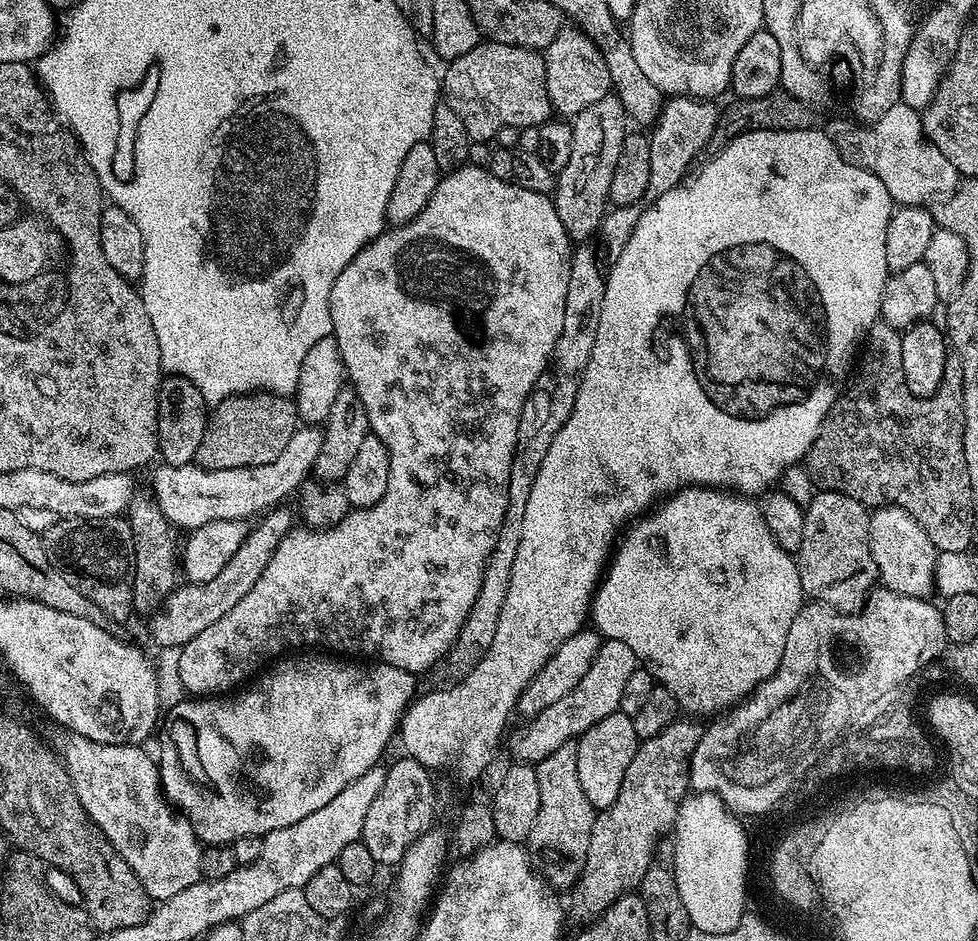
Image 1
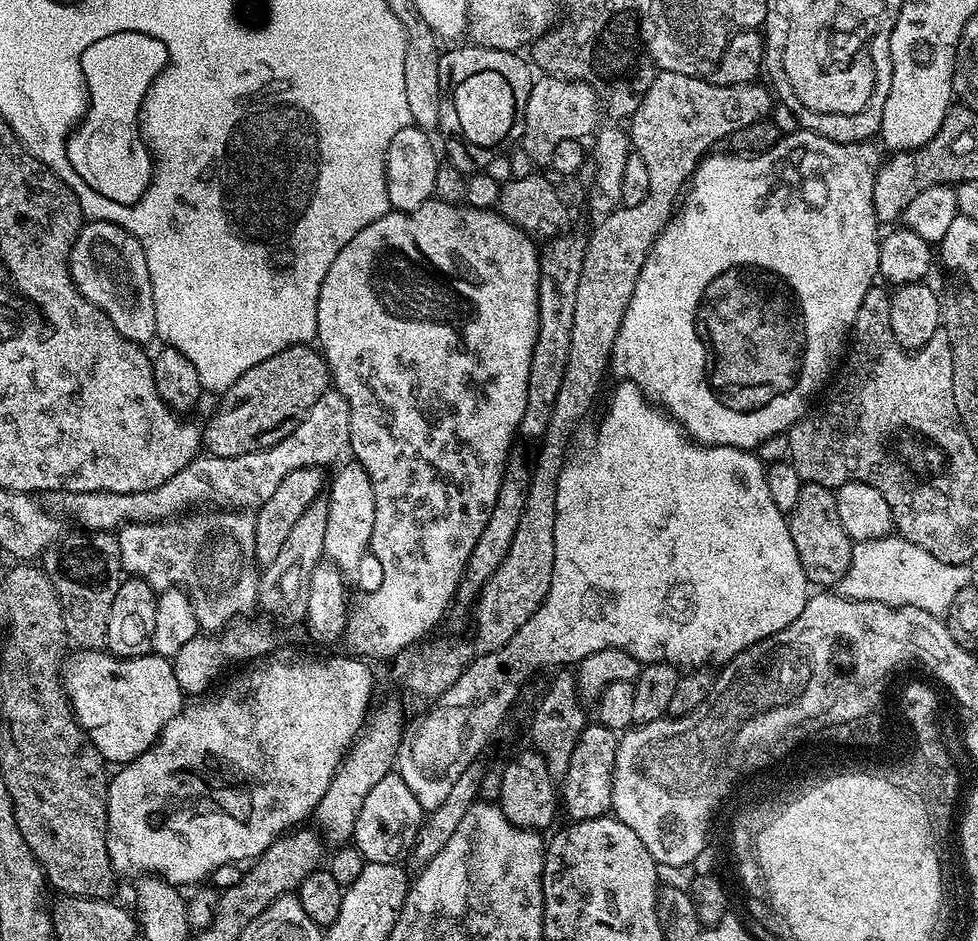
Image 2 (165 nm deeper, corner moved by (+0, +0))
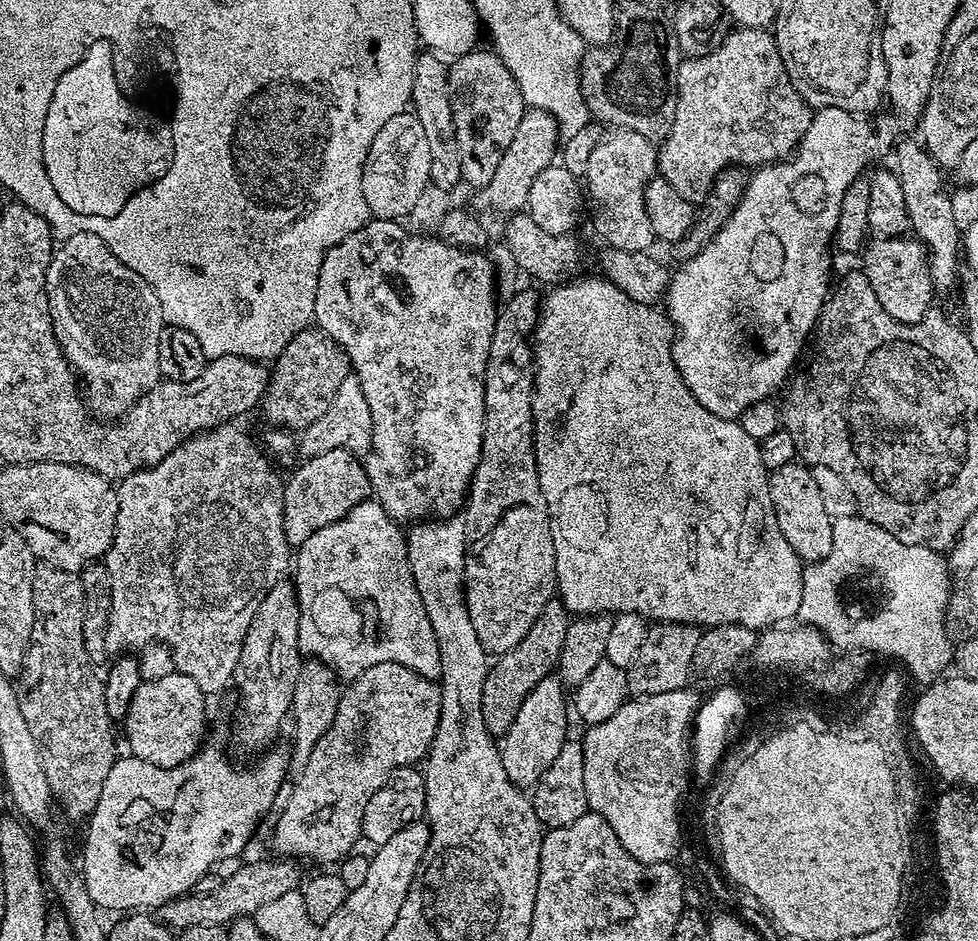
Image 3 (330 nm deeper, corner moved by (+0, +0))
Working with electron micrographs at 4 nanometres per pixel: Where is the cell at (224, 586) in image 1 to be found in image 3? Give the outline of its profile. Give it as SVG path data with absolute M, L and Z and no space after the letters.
M326 450L326 454L309 456L303 463L304 465L292 477L287 477L284 485L284 529L286 542L290 546L299 546L326 525L344 520L346 514L354 510L354 506L369 499L372 490L361 457L350 450Z

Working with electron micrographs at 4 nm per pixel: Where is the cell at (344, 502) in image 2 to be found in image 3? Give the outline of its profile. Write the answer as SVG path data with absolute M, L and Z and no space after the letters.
M376 499L363 500L344 520L326 525L299 544L294 552L294 576L295 572L294 587L300 611L298 642L305 657L315 658L331 668L344 682L354 681L372 666L383 664L397 664L431 682L440 680L442 658L438 638L434 638L434 626L426 618L426 606L422 606L410 570L405 531L389 520Z

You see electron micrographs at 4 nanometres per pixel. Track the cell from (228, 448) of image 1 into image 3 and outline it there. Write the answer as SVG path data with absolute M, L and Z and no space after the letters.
M309 326L299 332L280 351L270 368L268 389L258 405L266 419L276 430L303 430L309 428L334 402L338 386L346 382L350 374L348 355L330 338L315 326Z

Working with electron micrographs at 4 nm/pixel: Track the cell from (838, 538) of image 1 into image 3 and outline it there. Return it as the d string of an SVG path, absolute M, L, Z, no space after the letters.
M800 462L782 466L769 475L768 489L770 502L774 506L774 518L778 518L778 530L782 530L782 538L790 542L794 554L798 554L801 561L808 564L825 560L834 542L833 520L822 507L822 493L818 491L818 482L814 482L812 477L812 468Z

